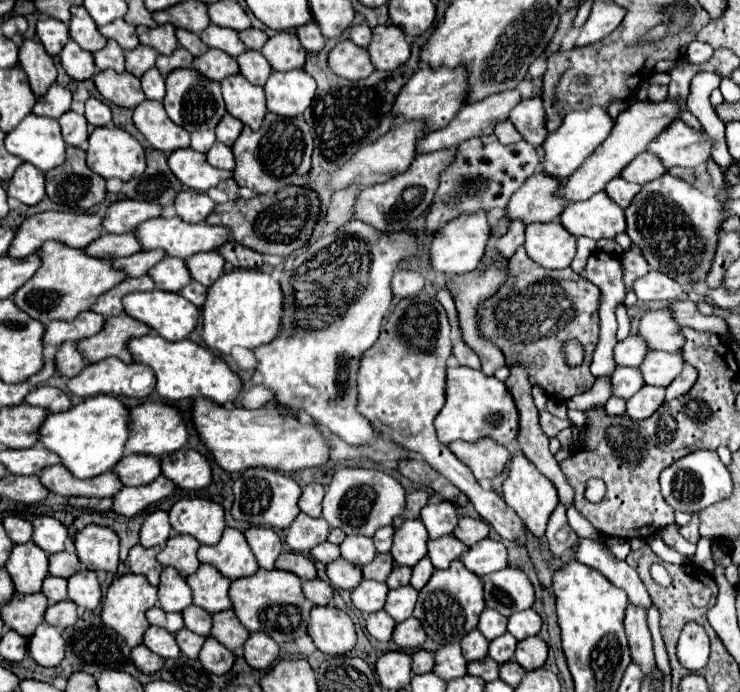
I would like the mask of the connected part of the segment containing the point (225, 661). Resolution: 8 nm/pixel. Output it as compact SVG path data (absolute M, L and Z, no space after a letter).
M207 638L201 654L199 654L199 662L203 664L203 668L211 674L223 676L233 668L235 656L231 650L227 650L223 644L219 644L215 638Z

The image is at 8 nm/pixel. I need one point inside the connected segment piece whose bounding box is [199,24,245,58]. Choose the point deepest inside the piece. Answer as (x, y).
(225, 39)

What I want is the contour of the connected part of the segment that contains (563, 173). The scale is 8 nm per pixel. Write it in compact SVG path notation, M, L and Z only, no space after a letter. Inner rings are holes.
M593 106L589 110L567 112L561 126L555 132L551 132L543 142L543 150L545 150L543 172L553 178L571 176L583 164L583 160L601 144L601 140L605 140L605 136L609 136L613 124L615 124L613 118L603 108L597 108L597 106Z

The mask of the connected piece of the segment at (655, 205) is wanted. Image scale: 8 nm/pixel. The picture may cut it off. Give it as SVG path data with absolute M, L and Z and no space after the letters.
M663 174L657 180L643 184L629 208L625 208L625 232L631 242L641 248L653 270L665 272L685 286L707 276L715 256L723 216L723 204L717 202L713 194L697 190L683 178Z

